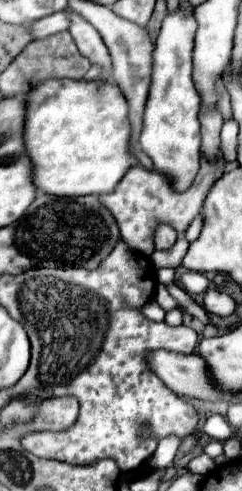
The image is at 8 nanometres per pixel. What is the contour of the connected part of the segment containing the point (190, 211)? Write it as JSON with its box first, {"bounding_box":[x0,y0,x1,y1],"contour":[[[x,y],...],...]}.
{"bounding_box":[101,158,225,254],"contour":[[[203,158],[203,168],[199,170],[199,174],[197,174],[195,182],[191,184],[191,190],[187,190],[187,194],[175,194],[169,186],[167,178],[163,178],[163,174],[149,172],[141,166],[135,166],[121,178],[119,186],[111,194],[103,194],[101,198],[103,198],[103,204],[115,214],[115,220],[119,222],[123,240],[135,252],[151,254],[155,250],[153,232],[157,230],[159,224],[169,224],[177,234],[183,234],[187,230],[191,220],[201,212],[205,196],[211,190],[213,182],[223,174],[223,164],[225,164],[223,158],[215,166],[207,164]]]}

